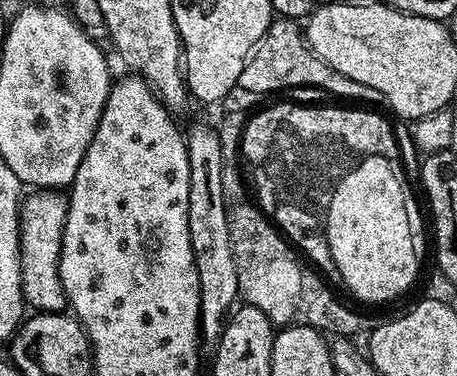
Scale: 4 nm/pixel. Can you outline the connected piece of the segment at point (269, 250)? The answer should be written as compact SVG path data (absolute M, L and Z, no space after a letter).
M229 110L218 125L220 143L222 144L222 196L226 200L226 224L230 228L230 244L234 252L234 268L238 268L238 288L240 298L258 312L266 312L273 327L309 326L328 336L361 336L376 329L377 319L367 318L356 310L351 310L344 302L339 302L328 290L320 290L326 286L325 279L293 247L288 239L266 217L259 205L244 191L244 182L240 179L242 170L242 139L246 114L242 111Z

